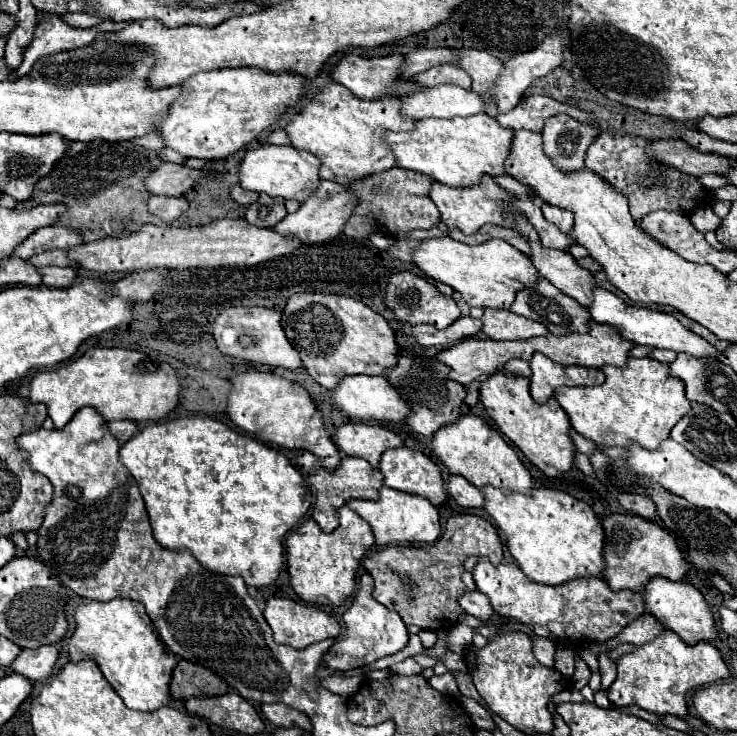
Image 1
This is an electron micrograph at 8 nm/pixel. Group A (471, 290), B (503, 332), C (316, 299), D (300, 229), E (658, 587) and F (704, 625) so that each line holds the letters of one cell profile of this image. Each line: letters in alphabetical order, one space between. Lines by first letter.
A
B
C
D
E F

